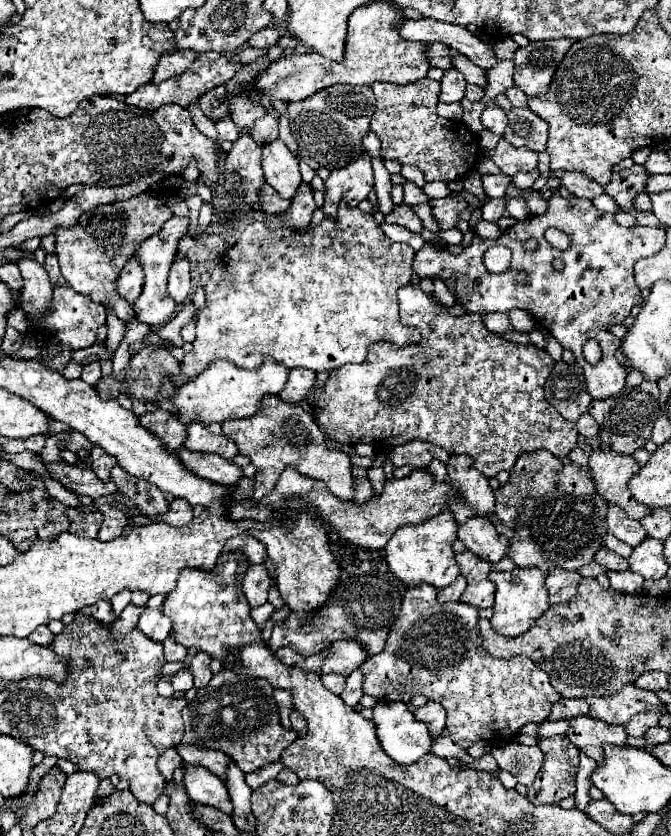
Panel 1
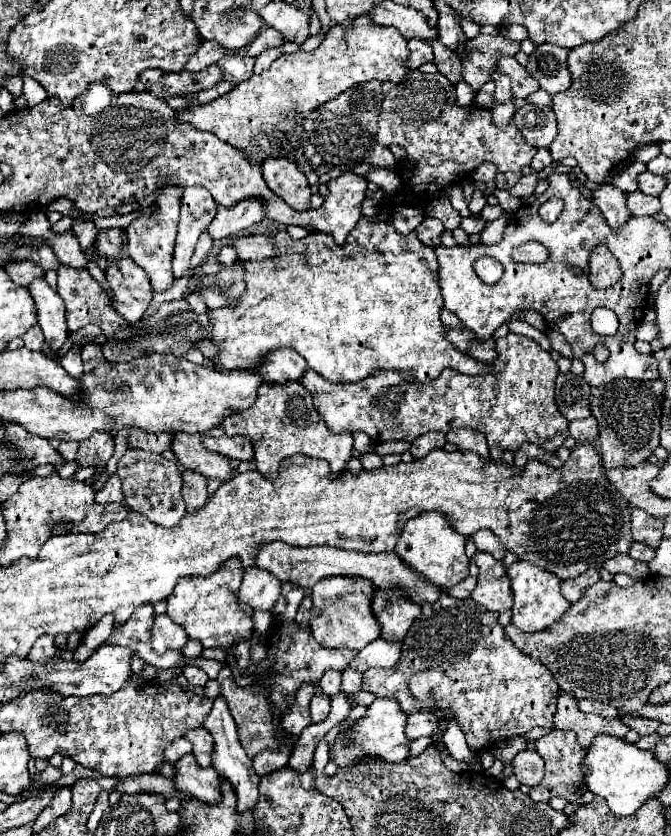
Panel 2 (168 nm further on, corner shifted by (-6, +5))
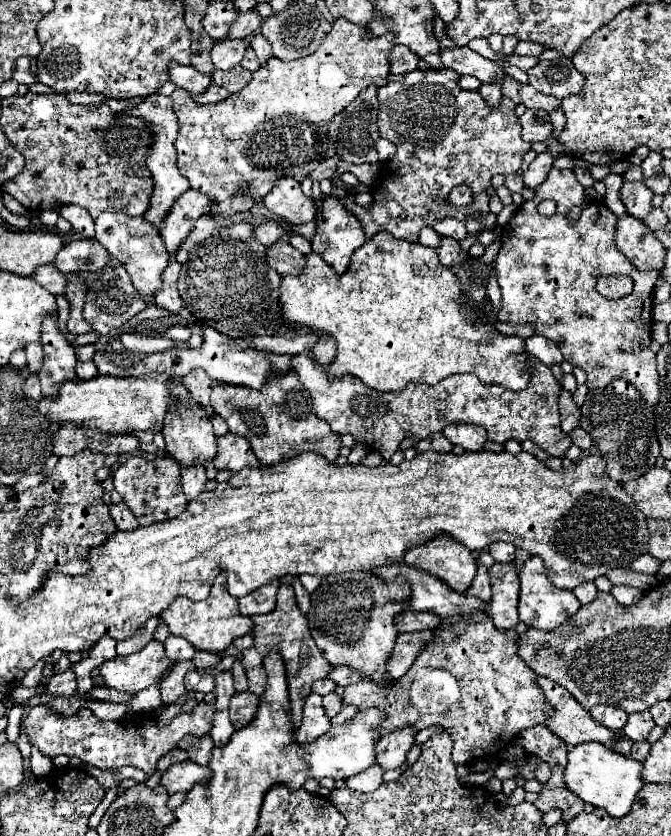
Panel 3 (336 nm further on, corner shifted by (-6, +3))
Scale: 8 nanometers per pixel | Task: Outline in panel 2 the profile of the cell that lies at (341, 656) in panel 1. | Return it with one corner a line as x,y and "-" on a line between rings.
377,639
373,643
369,643
369,647
365,647
351,663
349,667
357,669
357,671
367,671
369,667
395,667
397,661
401,657
401,641
391,643
385,639

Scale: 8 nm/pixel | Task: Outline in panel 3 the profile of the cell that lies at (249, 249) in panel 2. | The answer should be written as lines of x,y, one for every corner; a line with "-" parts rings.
273,243
267,249
269,249
269,253
265,253
265,259
269,261
271,269
275,269
281,275
287,275
287,273
299,275
299,271
305,265
305,255
303,253
299,253
289,243

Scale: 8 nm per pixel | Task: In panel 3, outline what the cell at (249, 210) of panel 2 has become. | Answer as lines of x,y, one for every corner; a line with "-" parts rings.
213,215
201,217
201,219
195,223
193,231
189,233
189,237
185,239
185,243
181,245
181,249
179,249
179,253
177,253
177,261
185,263
185,261
189,259
189,253
191,253
193,249
197,249
197,245
201,245
207,237
211,237
211,235
217,231
217,227
219,227
217,217
213,217

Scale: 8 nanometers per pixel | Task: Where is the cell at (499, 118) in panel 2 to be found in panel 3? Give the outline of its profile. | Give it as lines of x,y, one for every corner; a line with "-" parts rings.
507,77
507,79
503,81
503,95
505,95
505,97
509,97
513,103
519,103
517,87
519,87
519,83
517,83
513,77

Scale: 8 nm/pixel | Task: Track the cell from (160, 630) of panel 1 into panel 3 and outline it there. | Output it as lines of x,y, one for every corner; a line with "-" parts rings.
169,635
169,637
165,639
163,647
165,647
165,655
167,655
171,661
193,659
193,653
195,653
195,647
193,647
189,641
185,641
185,639
177,637
177,635

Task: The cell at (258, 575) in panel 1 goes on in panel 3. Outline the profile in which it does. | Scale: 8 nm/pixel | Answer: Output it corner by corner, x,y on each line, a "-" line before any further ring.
275,581
271,585
265,585
265,587
257,589
255,593
249,593
249,595
241,597
239,599
239,611
243,615
259,615
259,613
273,611
277,589
279,589
279,583

